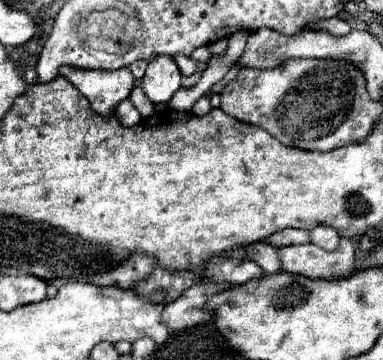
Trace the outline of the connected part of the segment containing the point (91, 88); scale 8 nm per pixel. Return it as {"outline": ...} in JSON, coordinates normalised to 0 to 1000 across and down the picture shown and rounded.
{"outline":[[[162,183],[157,211],[178,217],[230,272],[240,306],[261,322],[282,322],[313,289],[313,278],[334,272],[355,228],[334,189],[282,200]]]}

